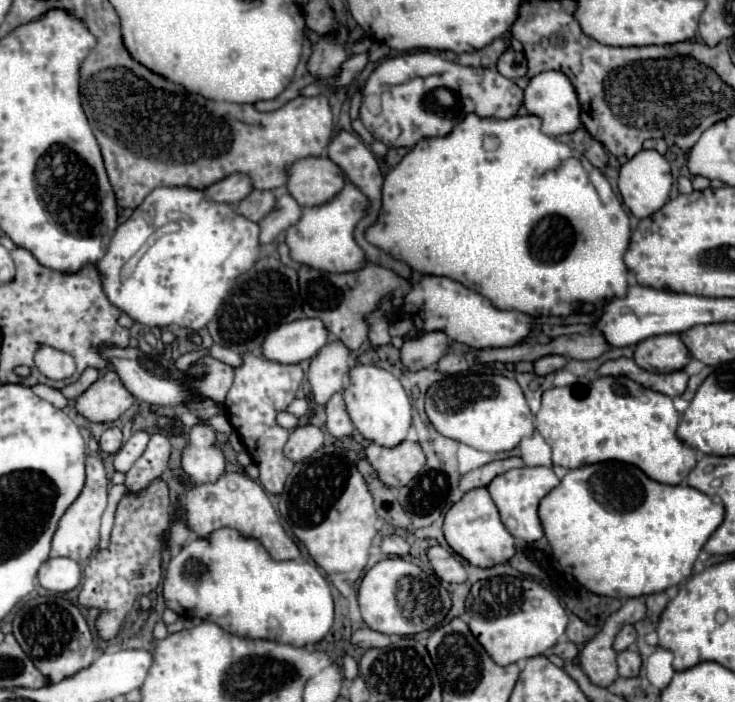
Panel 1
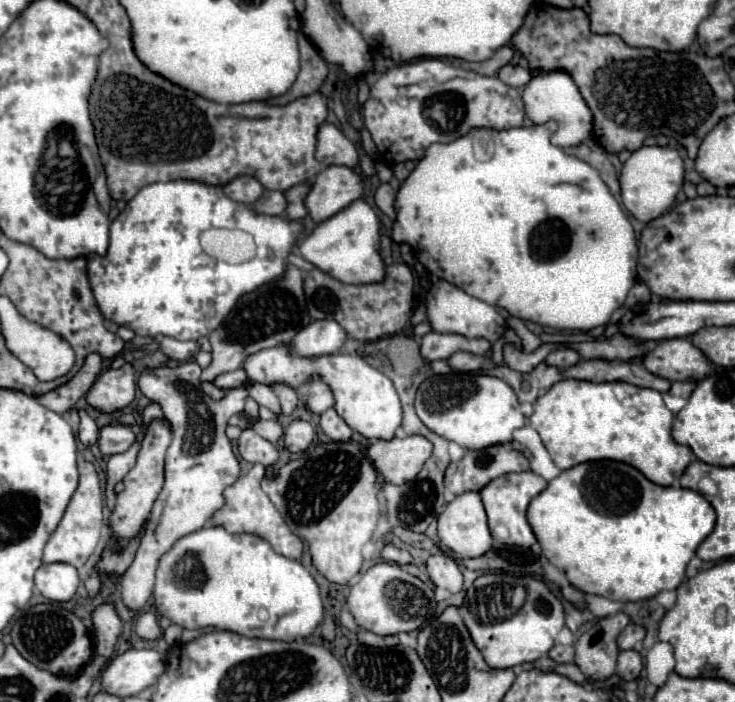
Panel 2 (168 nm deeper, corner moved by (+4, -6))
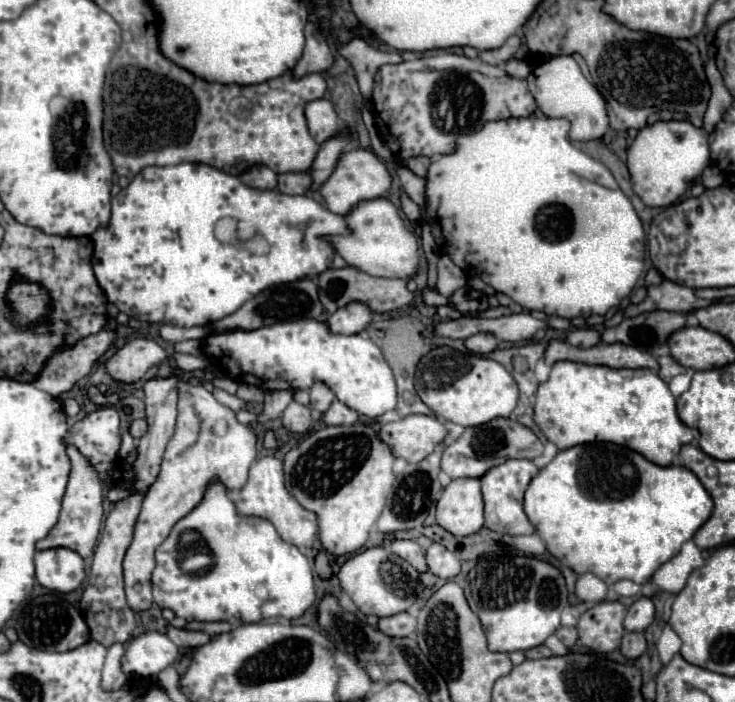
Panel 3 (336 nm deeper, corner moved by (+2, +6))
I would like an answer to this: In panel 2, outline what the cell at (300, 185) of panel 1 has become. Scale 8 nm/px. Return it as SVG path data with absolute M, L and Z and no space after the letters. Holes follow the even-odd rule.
M328 166L322 170L306 194L306 208L314 222L322 222L360 198L362 178L344 166Z

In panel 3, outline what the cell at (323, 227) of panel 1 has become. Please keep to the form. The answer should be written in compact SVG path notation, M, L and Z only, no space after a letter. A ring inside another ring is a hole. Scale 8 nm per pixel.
M370 200L370 204L358 204L350 216L346 216L352 234L350 236L332 236L326 238L334 244L336 252L354 268L384 278L404 278L418 274L420 252L418 252L418 236L406 228L400 218L398 208L386 200Z

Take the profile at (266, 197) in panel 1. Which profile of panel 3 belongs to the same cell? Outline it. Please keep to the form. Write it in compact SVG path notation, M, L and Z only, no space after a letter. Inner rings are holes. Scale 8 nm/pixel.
M288 172L278 176L278 190L286 194L308 194L312 186L310 172Z

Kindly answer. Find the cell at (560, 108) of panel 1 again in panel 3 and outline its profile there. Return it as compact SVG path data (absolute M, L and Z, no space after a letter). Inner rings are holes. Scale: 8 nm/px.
M556 56L548 62L536 66L532 74L526 78L532 96L538 102L538 108L550 118L566 118L570 122L570 138L572 140L596 140L602 138L608 130L608 110L604 98L598 90L586 80L580 66L572 56Z

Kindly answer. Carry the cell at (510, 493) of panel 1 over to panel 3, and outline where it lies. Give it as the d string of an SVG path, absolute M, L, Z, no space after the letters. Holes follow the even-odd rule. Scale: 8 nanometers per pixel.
M506 460L506 464L500 464L498 468L490 468L486 476L482 476L482 496L484 496L484 526L518 536L518 534L534 534L534 526L528 522L528 516L524 514L522 502L524 502L524 492L530 484L530 480L538 474L538 468L534 466L532 460Z

